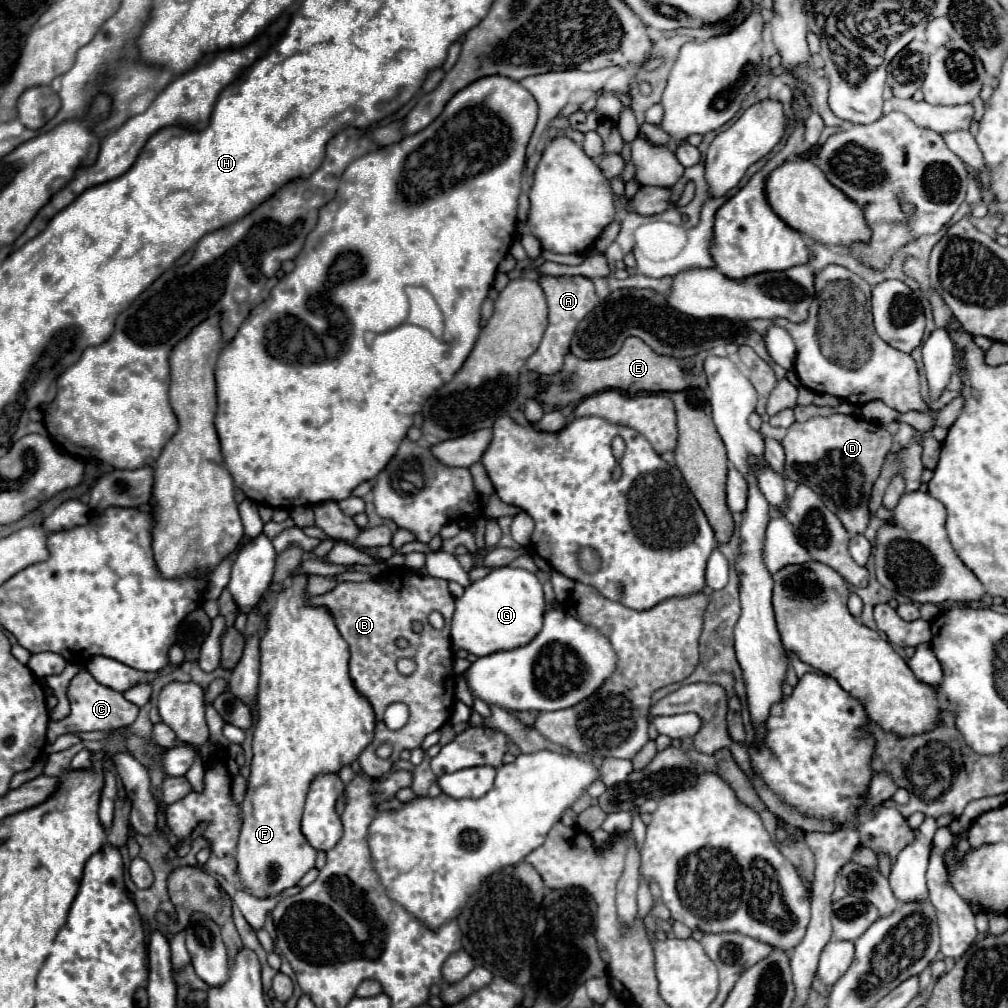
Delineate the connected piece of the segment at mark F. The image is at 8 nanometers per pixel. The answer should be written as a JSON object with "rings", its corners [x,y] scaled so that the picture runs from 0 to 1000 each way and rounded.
{"rings":[[[294,565],[288,579],[272,593],[272,601],[264,613],[264,625],[258,627],[258,681],[256,681],[256,716],[252,724],[252,752],[246,772],[246,784],[240,796],[240,821],[234,843],[236,867],[250,881],[252,889],[274,889],[312,861],[313,843],[302,833],[298,813],[302,794],[310,772],[321,766],[335,766],[357,750],[369,736],[371,704],[369,698],[353,685],[345,669],[347,645],[337,631],[329,609],[321,601],[306,601],[304,591],[306,569]]]}

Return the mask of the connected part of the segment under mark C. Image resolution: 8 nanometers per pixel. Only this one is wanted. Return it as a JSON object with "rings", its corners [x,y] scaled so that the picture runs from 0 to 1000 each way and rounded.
{"rings":[[[89,667],[75,669],[69,675],[65,690],[67,690],[67,696],[69,696],[69,708],[62,714],[56,714],[56,716],[48,718],[48,736],[54,736],[58,730],[65,728],[65,724],[71,726],[71,728],[77,728],[77,726],[91,726],[91,724],[123,722],[123,720],[129,720],[137,710],[137,700],[135,698],[127,696],[119,687],[97,679],[91,673]]]}

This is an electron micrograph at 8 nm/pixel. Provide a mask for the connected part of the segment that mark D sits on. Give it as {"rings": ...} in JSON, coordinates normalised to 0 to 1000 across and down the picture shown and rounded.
{"rings":[[[825,411],[810,413],[802,419],[788,419],[776,437],[780,448],[778,472],[802,480],[829,508],[843,532],[855,530],[861,522],[863,488],[873,470],[879,450],[885,444],[885,431],[869,419],[859,419],[849,413]]]}

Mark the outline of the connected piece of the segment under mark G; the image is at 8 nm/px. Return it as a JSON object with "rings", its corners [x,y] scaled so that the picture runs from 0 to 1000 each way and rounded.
{"rings":[[[508,562],[490,563],[478,575],[468,577],[452,595],[446,627],[448,643],[458,643],[472,651],[484,651],[488,647],[514,643],[516,639],[524,639],[524,635],[536,627],[540,607],[540,585],[528,567]]]}

